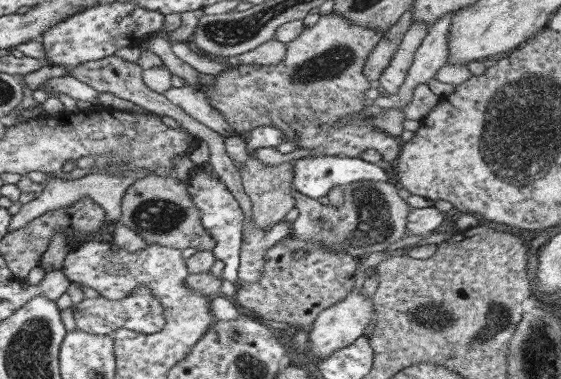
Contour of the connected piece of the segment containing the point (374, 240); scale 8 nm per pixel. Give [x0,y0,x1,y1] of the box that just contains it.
[290,182,413,257]

